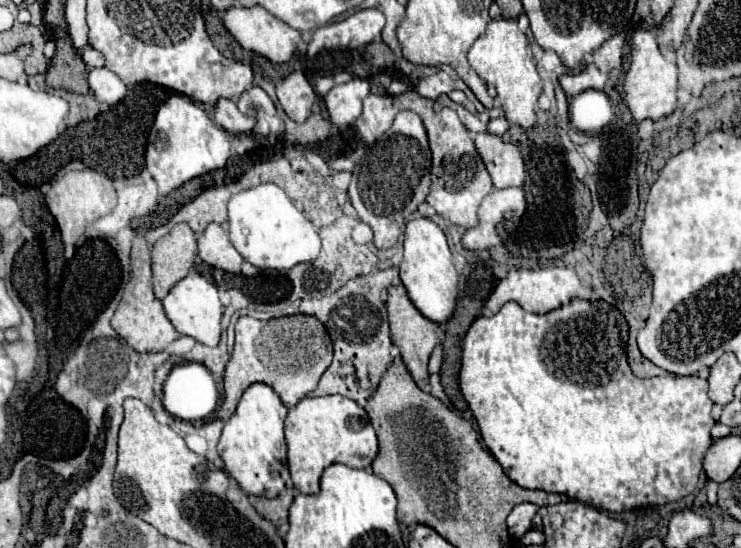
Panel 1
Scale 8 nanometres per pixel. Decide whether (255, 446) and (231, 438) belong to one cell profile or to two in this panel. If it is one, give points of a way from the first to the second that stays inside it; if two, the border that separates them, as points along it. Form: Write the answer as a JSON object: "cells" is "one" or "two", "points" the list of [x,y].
{"cells":"one","points":[[244,438]]}

